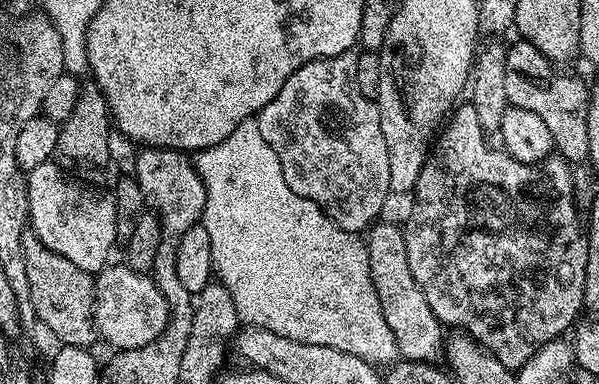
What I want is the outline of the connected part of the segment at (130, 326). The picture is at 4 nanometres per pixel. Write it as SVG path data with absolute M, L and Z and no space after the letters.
M125 262L113 264L94 276L94 331L118 352L148 346L170 321L168 302L149 275L130 269Z

